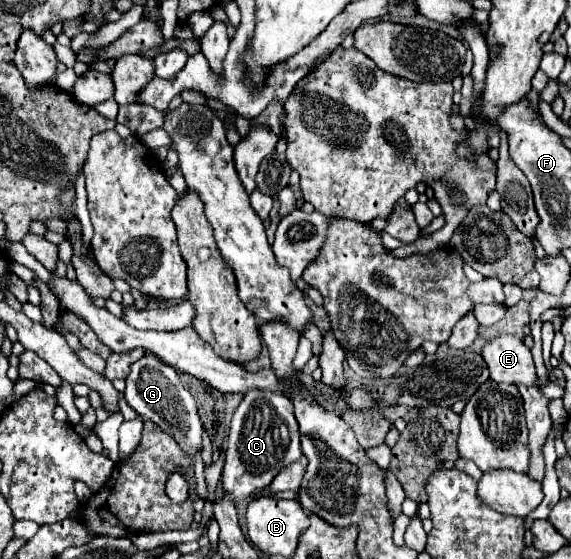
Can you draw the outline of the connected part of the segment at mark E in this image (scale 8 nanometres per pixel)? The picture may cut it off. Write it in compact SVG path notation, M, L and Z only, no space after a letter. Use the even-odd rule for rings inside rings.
M498 335L482 347L482 357L496 383L538 385L530 349L516 335Z

